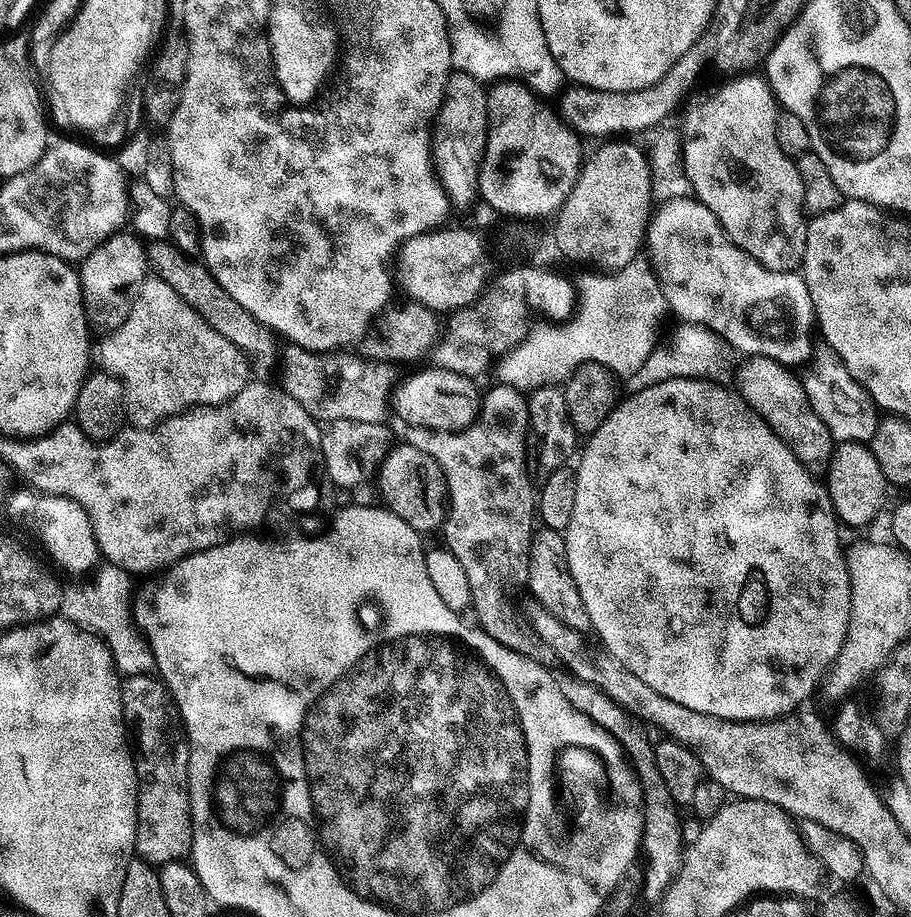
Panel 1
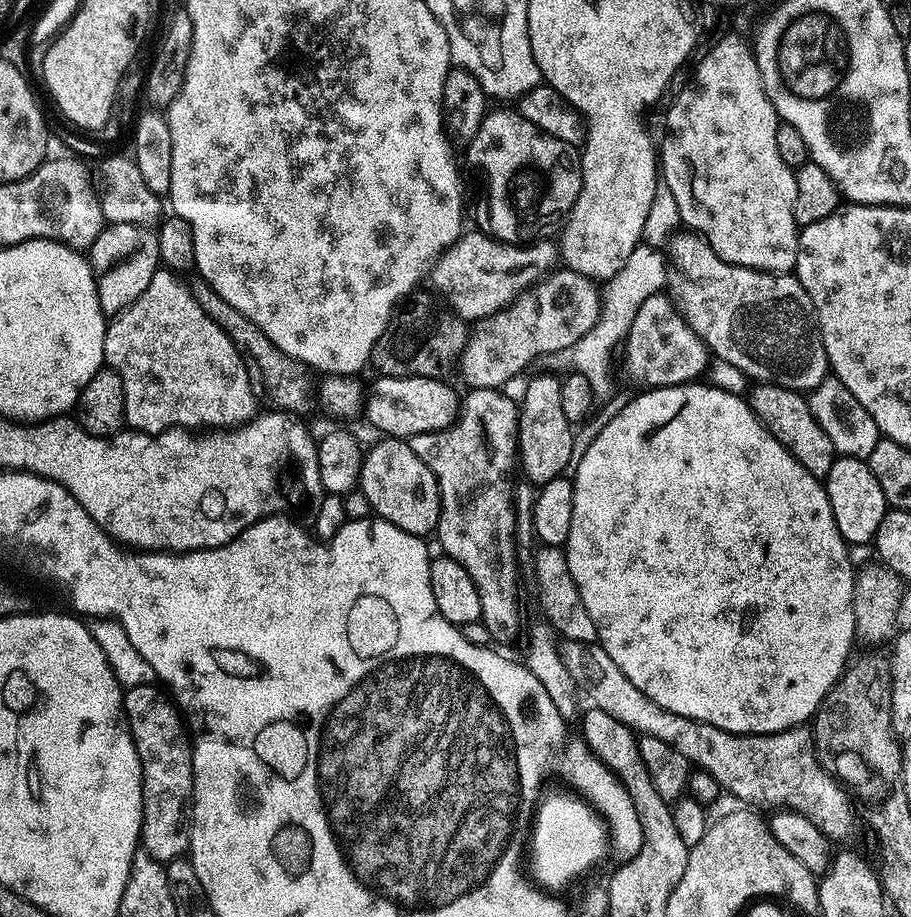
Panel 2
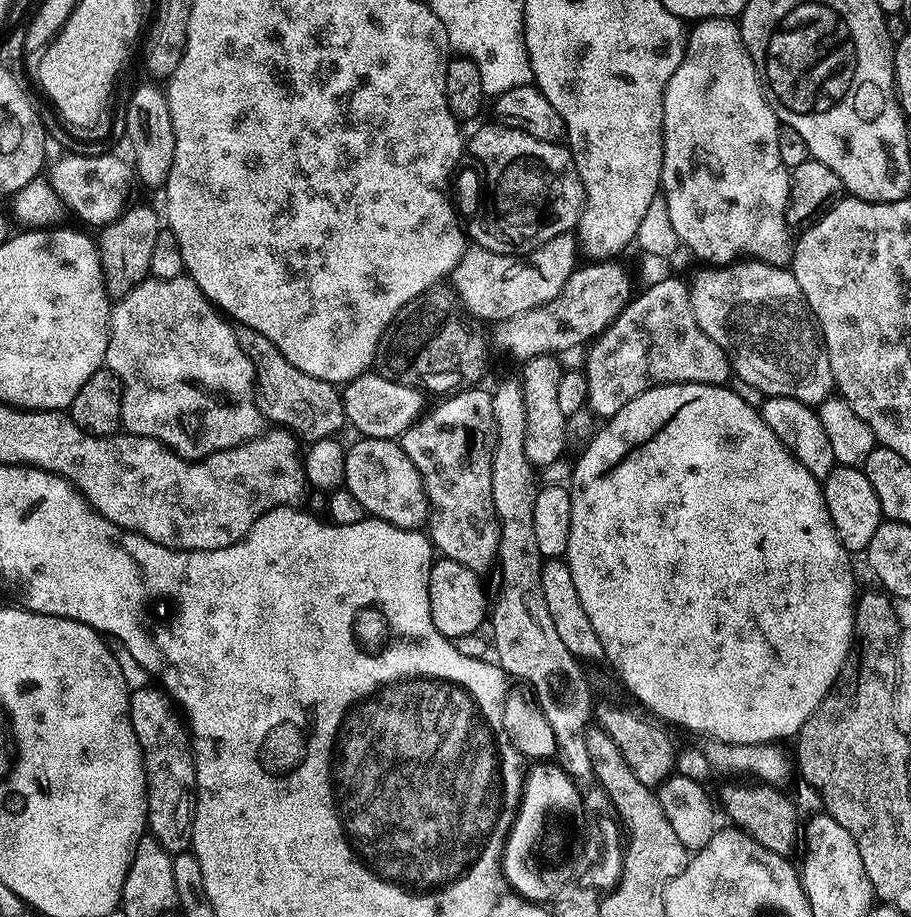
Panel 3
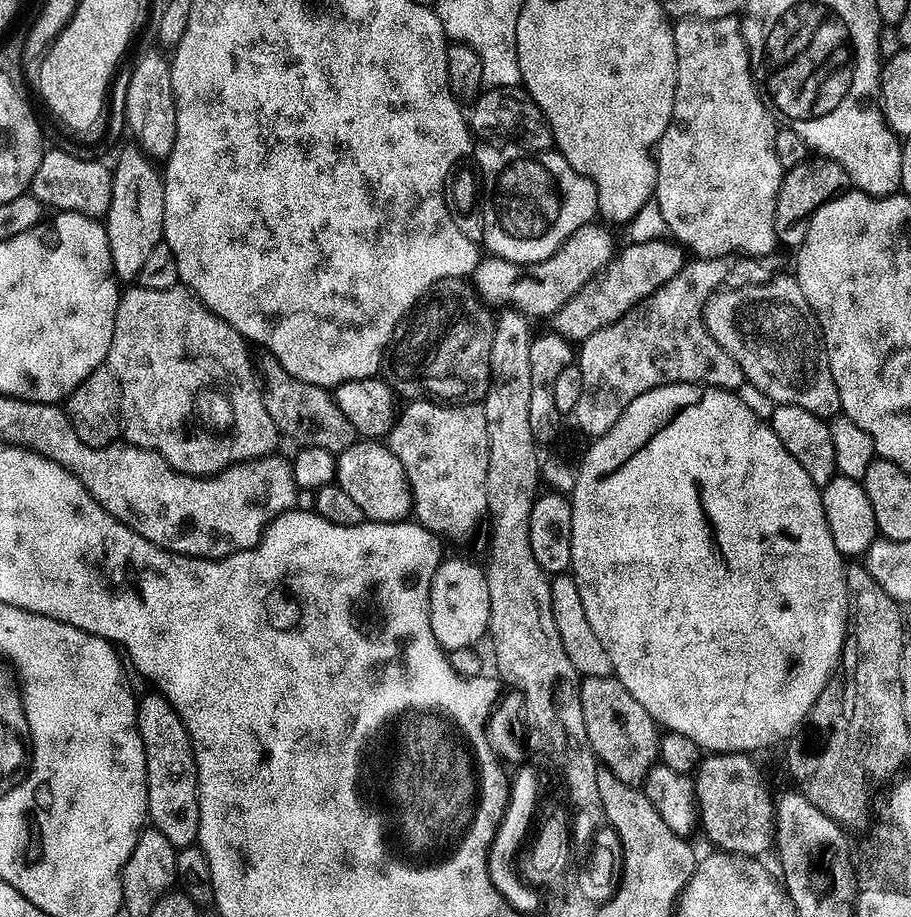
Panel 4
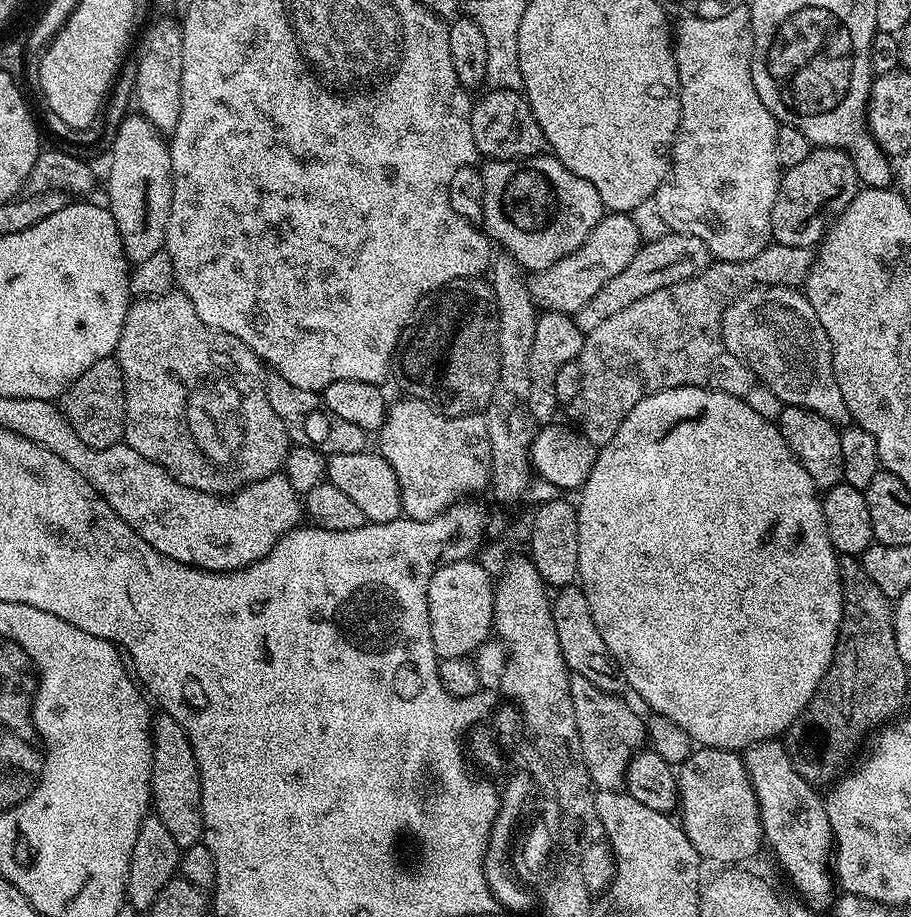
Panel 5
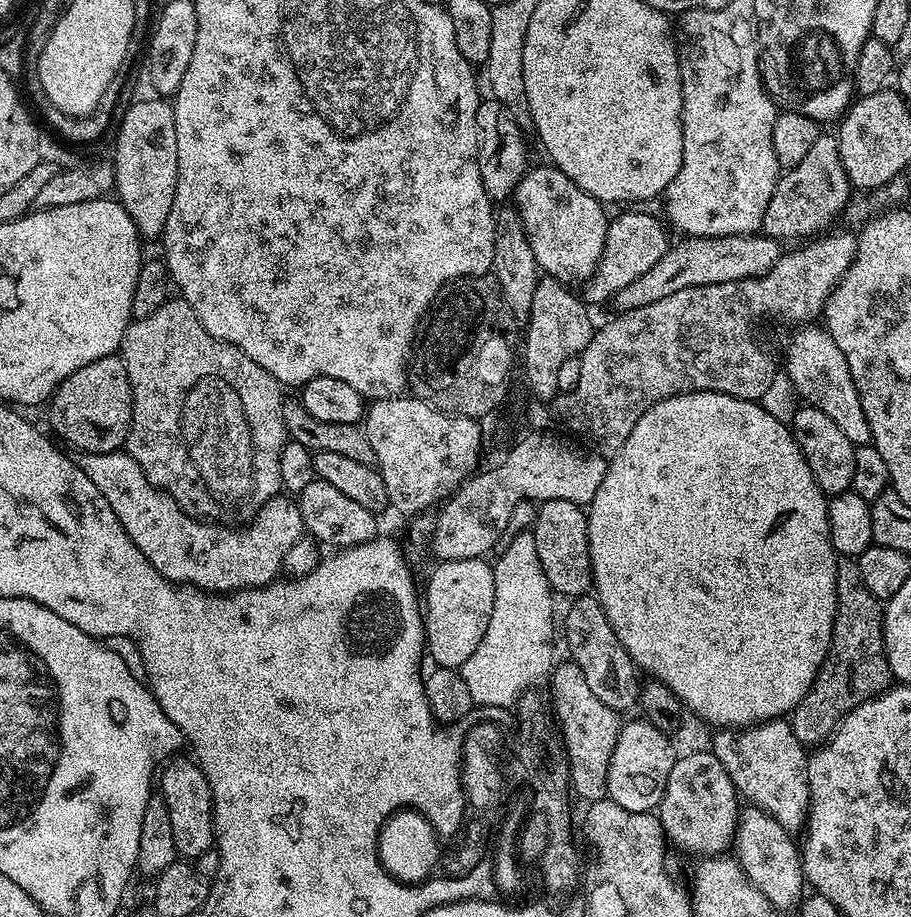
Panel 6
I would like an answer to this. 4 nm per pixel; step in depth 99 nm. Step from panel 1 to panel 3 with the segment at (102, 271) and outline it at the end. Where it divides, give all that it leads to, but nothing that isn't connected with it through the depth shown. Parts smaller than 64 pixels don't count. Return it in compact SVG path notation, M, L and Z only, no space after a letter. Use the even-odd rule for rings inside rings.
M129 207L113 224L105 224L99 229L98 247L100 265L104 271L104 285L109 297L124 296L134 286L150 276L150 254L154 251L154 241L162 231L162 216L152 208Z

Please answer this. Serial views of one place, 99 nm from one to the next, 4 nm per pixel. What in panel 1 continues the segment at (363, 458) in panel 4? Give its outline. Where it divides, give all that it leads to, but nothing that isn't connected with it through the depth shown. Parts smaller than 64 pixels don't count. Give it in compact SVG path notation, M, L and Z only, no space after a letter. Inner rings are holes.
M397 443L380 463L378 496L383 507L398 514L398 518L402 518L402 522L409 524L415 532L427 534L443 525L446 515L444 475L430 454L422 454L422 450L414 450L414 446Z

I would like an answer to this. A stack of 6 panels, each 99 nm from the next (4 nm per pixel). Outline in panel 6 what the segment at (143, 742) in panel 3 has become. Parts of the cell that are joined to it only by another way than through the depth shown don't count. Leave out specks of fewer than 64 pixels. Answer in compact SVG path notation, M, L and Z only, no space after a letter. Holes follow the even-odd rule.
M169 759L163 765L162 771L158 776L158 794L166 802L166 810L170 810L170 826L174 826L174 846L177 853L185 861L195 861L196 857L206 854L216 843L216 830L212 827L212 791L204 777L204 771L200 769L199 763L195 759L172 760Z

